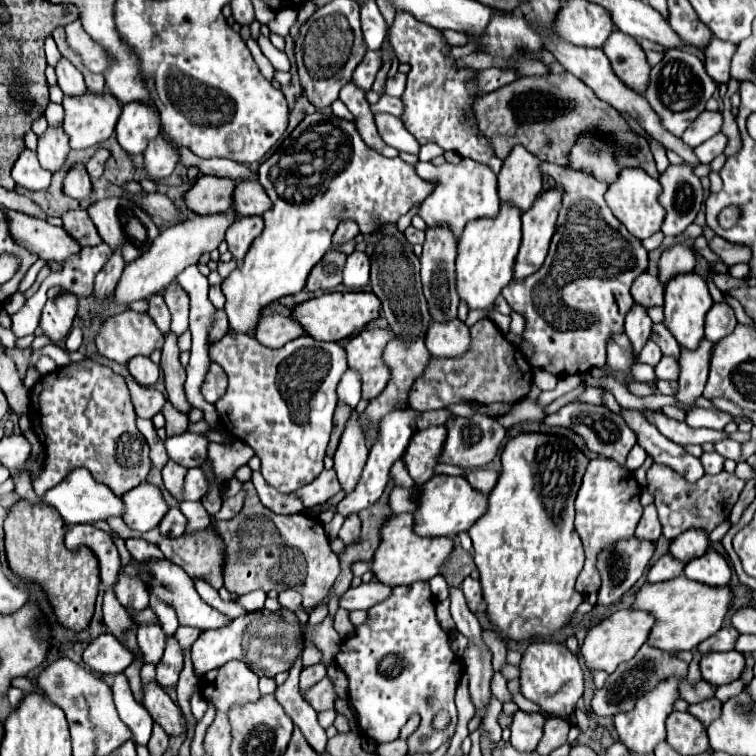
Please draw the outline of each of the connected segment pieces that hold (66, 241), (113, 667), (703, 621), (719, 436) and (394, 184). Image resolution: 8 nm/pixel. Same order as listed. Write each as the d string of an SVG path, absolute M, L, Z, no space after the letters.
M4 210L12 238L28 252L38 254L46 262L60 262L76 252L80 246L60 226L48 224L44 218L28 216L14 210Z
M102 634L84 650L84 662L92 672L120 674L132 664L134 656L112 634Z
M678 576L674 580L658 584L644 584L636 596L634 608L648 610L656 616L656 624L648 636L648 642L672 654L680 650L694 650L698 642L716 634L724 624L732 600L734 592L730 590L730 586L708 586L686 576Z
M642 410L644 418L652 422L668 440L684 446L684 444L704 444L704 442L718 442L724 440L728 434L724 430L706 430L698 428L692 430L686 422L678 422L662 414L660 410Z
M320 112L306 116L278 146L278 150L260 164L258 180L272 200L272 210L264 214L264 232L260 238L250 246L240 266L222 282L222 292L226 296L224 310L228 314L232 334L254 334L262 310L268 304L304 290L310 270L330 250L332 234L340 220L354 218L360 232L368 234L374 230L376 222L396 222L412 208L414 202L422 202L432 192L432 184L422 180L412 164L400 158L384 158L370 150L358 136L354 122L324 116Z

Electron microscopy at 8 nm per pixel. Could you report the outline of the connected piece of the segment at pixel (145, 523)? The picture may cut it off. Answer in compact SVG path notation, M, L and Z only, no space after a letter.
M142 482L122 496L124 514L122 520L128 528L138 532L148 532L158 526L162 516L168 512L168 506L160 494L160 490L152 484Z

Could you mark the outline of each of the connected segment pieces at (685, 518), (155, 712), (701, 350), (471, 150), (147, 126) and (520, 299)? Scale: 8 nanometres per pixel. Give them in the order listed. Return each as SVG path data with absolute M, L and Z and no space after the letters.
M652 464L650 470L646 472L646 490L654 496L654 506L658 510L662 534L668 540L674 540L678 534L690 528L704 528L706 532L712 532L722 520L730 516L730 510L738 500L742 488L744 480L740 480L736 474L730 474L726 470L722 470L716 476L704 474L694 484L688 484L680 474L676 474L672 468L664 464Z
M156 682L142 684L142 706L150 712L152 720L166 730L166 734L180 734L186 730L180 708Z
M706 338L700 342L698 350L682 352L680 356L680 378L678 378L678 392L674 394L676 402L684 406L684 410L694 410L696 400L702 396L706 378L708 378L708 360L712 352L712 342Z
M398 12L390 30L390 44L396 52L398 62L408 62L412 70L408 72L406 90L402 94L404 114L402 122L406 130L420 142L436 142L444 150L452 150L464 158L472 158L500 172L502 160L492 154L492 148L482 138L474 124L472 102L476 98L476 86L472 82L472 70L456 70L450 56L450 46L444 42L442 34L422 22L416 22L410 14Z
M130 102L122 108L116 124L116 138L128 154L142 154L152 138L160 134L160 122L152 108L140 102Z
M546 162L541 164L540 170L544 174L550 174L556 182L564 186L564 200L556 224L556 234L552 238L542 268L524 280L512 280L502 290L502 296L514 312L526 316L524 338L534 344L536 352L530 360L534 368L548 370L556 376L582 374L590 368L604 366L608 338L612 334L624 332L624 316L634 304L630 296L630 284L638 274L646 270L648 252L644 250L640 240L624 230L622 222L612 216L610 208L604 202L604 192L608 188L604 182L594 180L588 172L566 170L564 166L554 166Z

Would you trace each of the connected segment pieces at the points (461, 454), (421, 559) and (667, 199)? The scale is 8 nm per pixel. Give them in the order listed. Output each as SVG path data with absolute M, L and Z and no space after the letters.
M474 414L468 418L454 416L448 420L446 430L448 430L448 438L444 442L440 462L462 466L462 468L482 468L488 462L492 462L502 446L502 440L506 438L506 430L494 418L480 416L480 414Z
M398 514L386 522L382 528L382 542L374 554L372 572L376 580L388 586L412 584L420 580L430 580L440 574L440 568L446 564L454 550L452 538L424 538L414 532L414 516L412 514Z
M668 166L666 172L660 174L660 184L660 204L666 208L662 232L664 236L676 236L696 218L704 200L704 190L688 166Z

